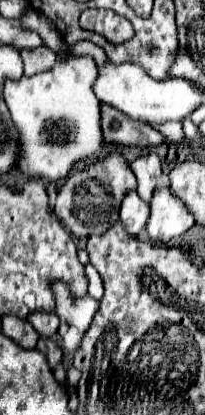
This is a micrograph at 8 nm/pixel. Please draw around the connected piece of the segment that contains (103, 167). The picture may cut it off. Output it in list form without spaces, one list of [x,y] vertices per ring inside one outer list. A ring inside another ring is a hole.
[[[111,153],[103,161],[85,169],[83,173],[71,175],[61,187],[55,203],[55,215],[63,223],[63,227],[77,239],[89,235],[105,233],[119,219],[119,207],[123,197],[135,189],[135,177],[119,153]]]

